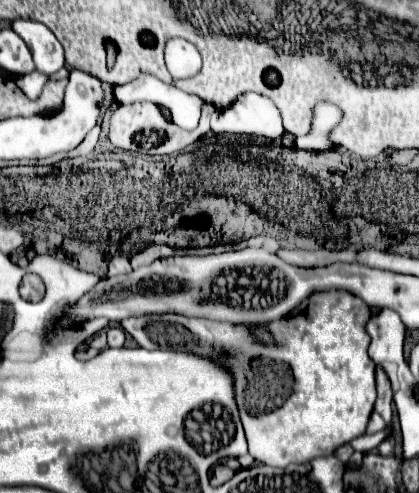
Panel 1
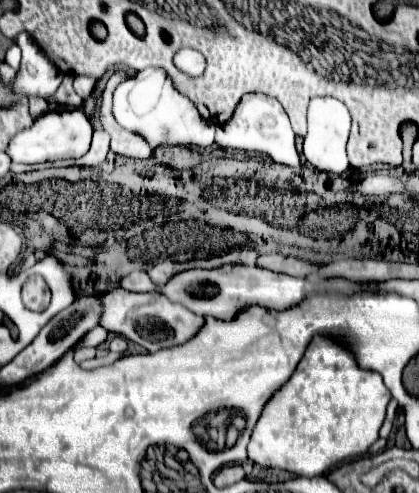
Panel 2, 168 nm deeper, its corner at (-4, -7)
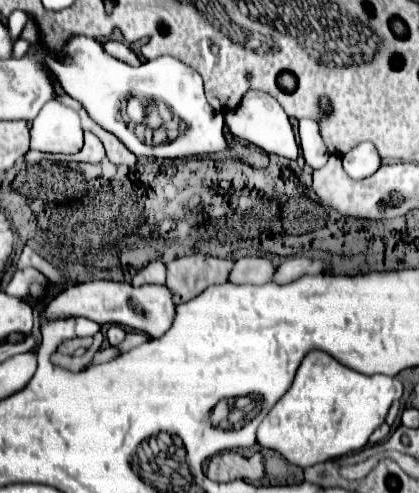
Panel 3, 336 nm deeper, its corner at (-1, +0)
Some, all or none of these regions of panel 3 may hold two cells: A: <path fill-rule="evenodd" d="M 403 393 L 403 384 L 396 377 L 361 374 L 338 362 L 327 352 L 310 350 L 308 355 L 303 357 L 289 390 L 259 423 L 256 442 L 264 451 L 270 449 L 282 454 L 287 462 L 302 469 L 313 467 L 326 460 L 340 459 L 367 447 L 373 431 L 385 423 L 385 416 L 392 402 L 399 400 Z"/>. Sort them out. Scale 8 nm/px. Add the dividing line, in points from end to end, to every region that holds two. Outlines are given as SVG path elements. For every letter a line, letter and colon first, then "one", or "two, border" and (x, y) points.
A: one

